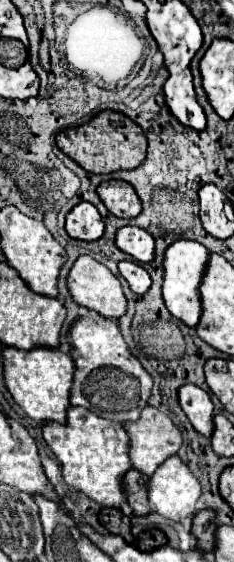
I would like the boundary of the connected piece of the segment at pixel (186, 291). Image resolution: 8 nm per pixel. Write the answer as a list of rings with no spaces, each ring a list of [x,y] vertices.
[[[178,240],[166,250],[166,258],[164,258],[166,278],[162,286],[164,302],[166,302],[168,312],[180,322],[184,322],[188,328],[196,328],[202,316],[202,302],[200,302],[198,286],[200,286],[200,280],[204,278],[204,272],[206,272],[204,268],[208,266],[208,258],[210,258],[208,248],[194,240]]]

